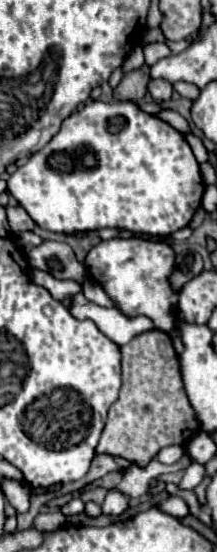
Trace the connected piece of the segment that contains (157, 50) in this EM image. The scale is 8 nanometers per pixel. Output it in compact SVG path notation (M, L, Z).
M148 43L148 45L142 47L142 51L144 51L144 57L146 57L148 65L154 65L156 61L170 55L170 49L168 49L166 43Z

